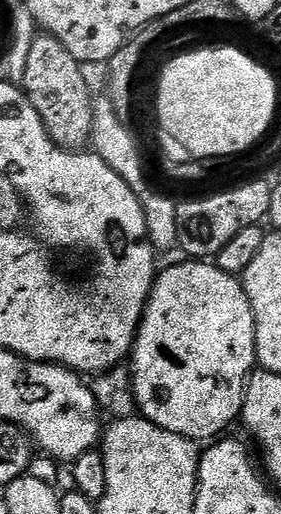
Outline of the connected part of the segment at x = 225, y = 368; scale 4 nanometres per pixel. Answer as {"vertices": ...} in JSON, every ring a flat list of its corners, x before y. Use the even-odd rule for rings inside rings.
{"vertices":[[182,260,175,266,170,266,166,271,155,277,154,285,150,287,150,298,142,313,142,323,138,326,138,335,134,337,134,349,130,351,128,369,130,379,134,382,134,399,138,405,137,413,156,424,161,430,179,434,190,439,195,444,206,444,219,436,225,435,226,430,233,422,239,421,242,413,242,403,246,396,247,381,256,366,256,324,252,304,246,295,246,287,235,275,220,272,217,264,206,260]]}

